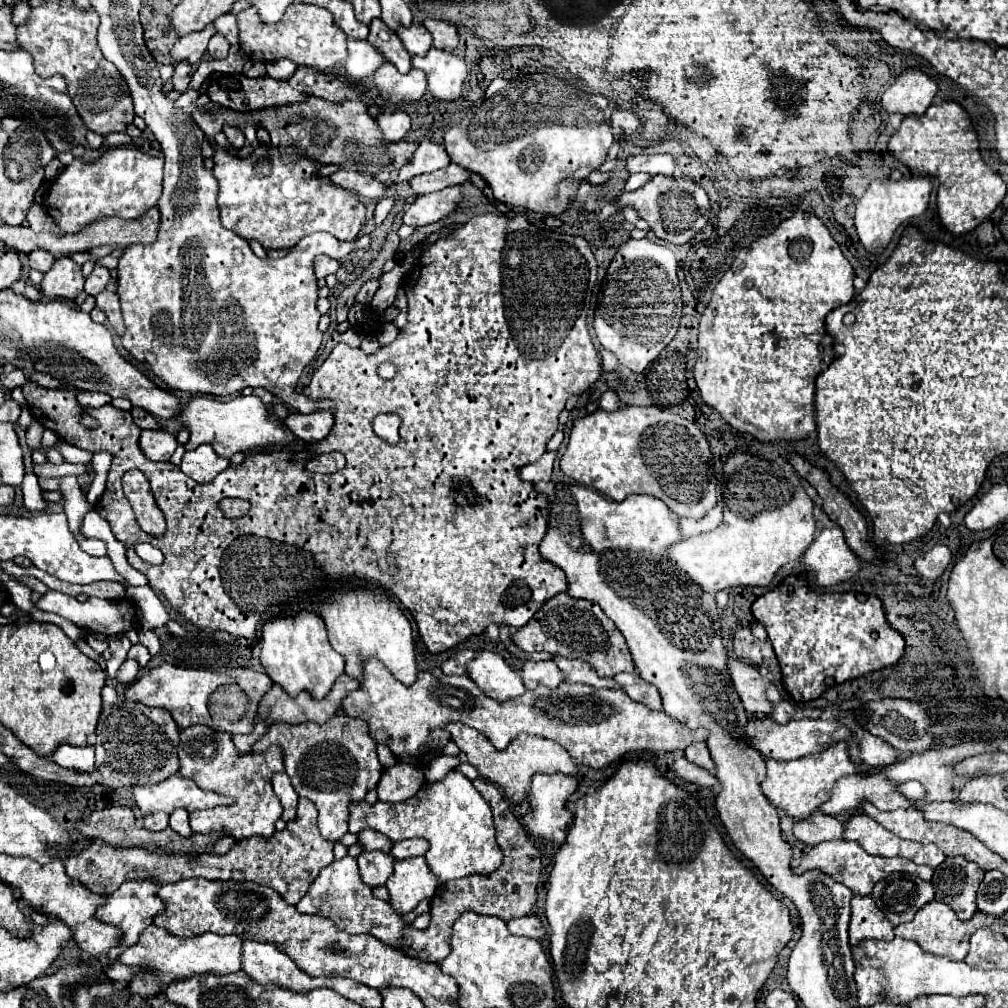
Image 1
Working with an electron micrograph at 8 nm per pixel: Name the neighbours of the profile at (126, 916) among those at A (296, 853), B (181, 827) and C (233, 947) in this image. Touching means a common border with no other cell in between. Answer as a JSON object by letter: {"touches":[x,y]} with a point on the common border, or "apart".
{"A":{"touches":[135,879]},"B":"apart","C":{"touches":[135,942]}}

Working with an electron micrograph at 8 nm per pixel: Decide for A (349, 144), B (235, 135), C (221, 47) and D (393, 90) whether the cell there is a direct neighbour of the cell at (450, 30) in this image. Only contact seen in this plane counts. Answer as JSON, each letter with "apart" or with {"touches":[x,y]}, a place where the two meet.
{"A":"apart","B":"apart","C":"apart","D":"apart"}

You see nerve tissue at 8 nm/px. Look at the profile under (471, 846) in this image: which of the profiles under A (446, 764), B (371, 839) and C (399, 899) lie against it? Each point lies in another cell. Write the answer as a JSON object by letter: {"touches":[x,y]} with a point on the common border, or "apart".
{"A":{"touches":[442,777]},"B":{"touches":[378,832]},"C":{"touches":[430,869]}}

